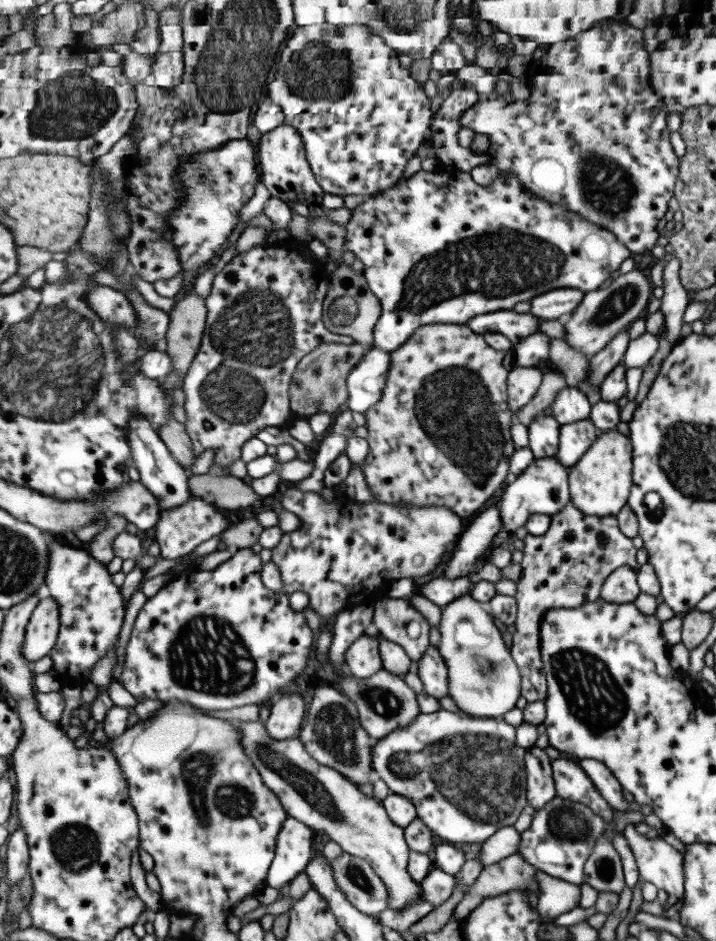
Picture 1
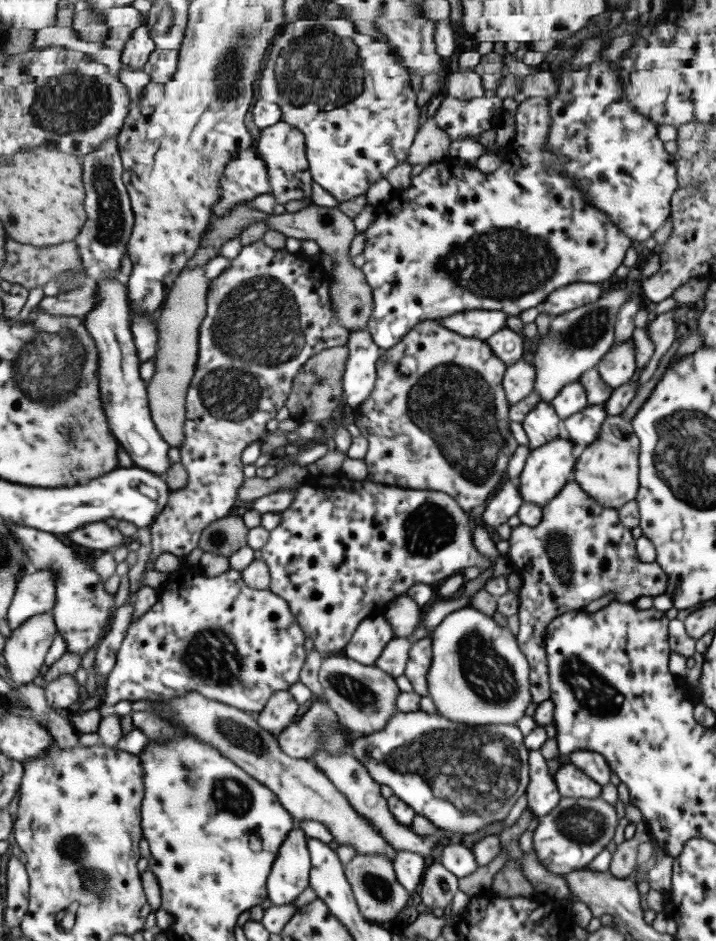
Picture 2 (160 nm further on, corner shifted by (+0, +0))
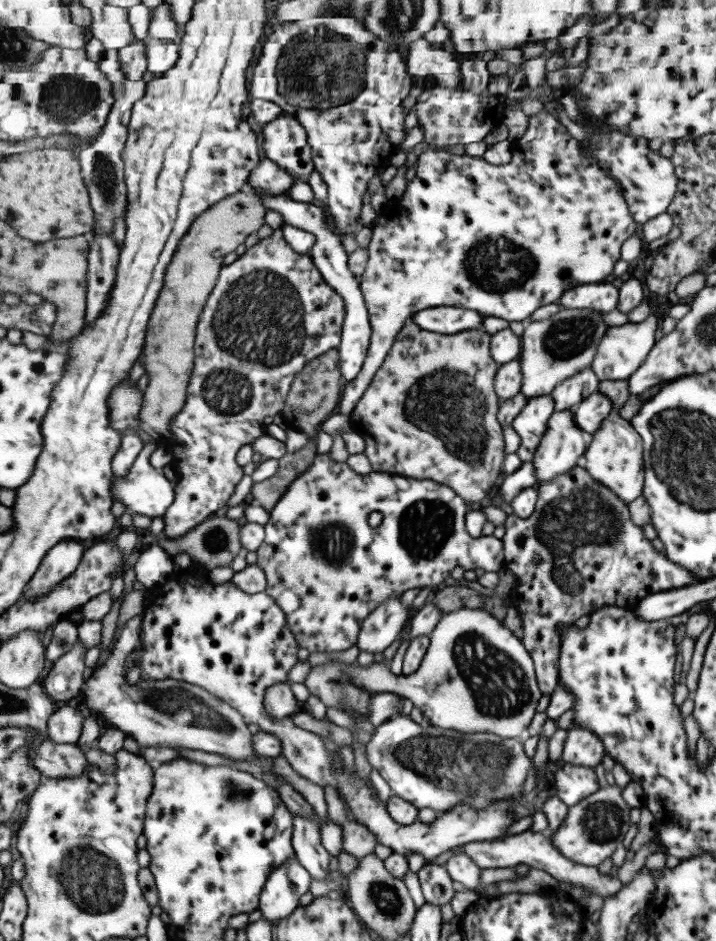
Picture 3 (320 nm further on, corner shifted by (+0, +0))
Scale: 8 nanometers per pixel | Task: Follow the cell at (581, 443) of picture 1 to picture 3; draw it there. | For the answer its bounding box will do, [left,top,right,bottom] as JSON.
[574,391,615,437]

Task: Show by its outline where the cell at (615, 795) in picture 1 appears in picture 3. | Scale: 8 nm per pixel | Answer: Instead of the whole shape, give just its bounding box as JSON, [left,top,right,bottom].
[560,726,605,769]

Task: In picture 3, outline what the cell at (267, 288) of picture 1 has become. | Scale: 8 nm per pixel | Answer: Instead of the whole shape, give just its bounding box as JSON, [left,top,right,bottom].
[162,229,346,542]

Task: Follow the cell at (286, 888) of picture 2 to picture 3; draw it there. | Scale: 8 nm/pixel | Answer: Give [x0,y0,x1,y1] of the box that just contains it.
[258,856,313,924]

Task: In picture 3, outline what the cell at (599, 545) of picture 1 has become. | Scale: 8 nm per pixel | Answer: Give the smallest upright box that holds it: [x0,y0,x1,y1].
[502,466,692,695]

